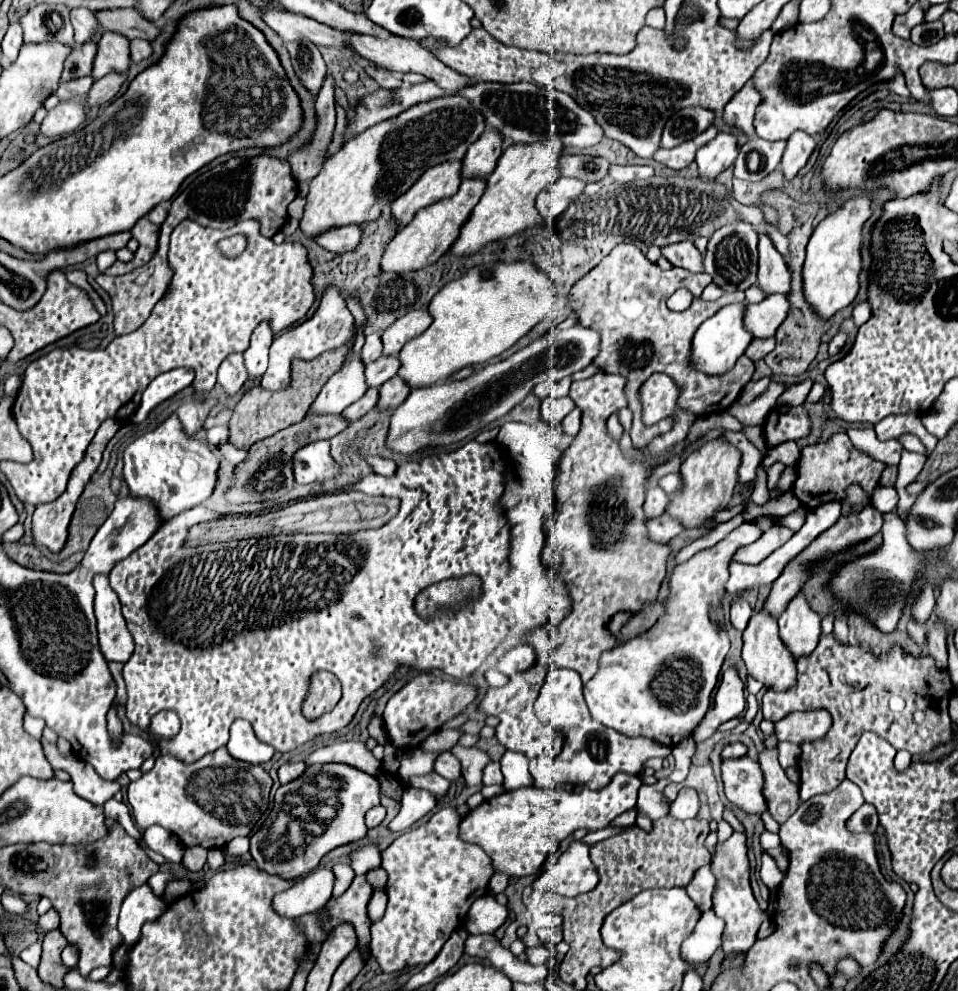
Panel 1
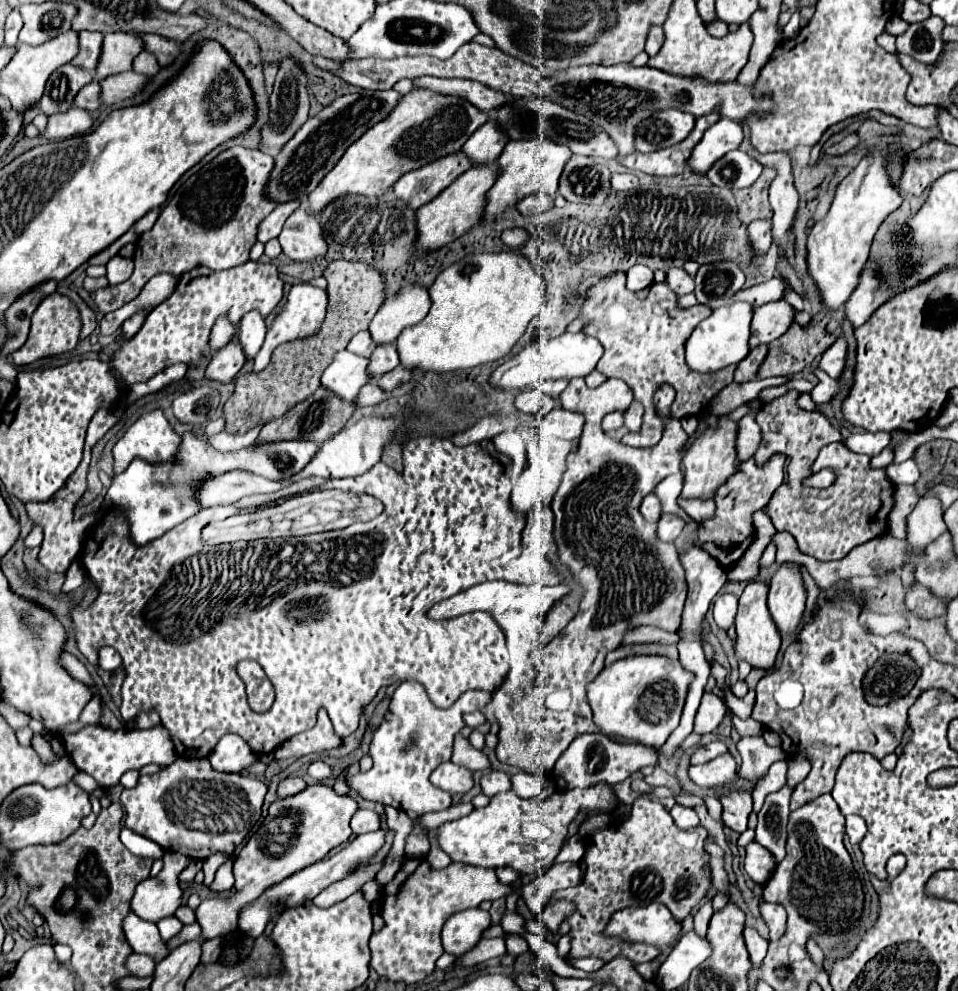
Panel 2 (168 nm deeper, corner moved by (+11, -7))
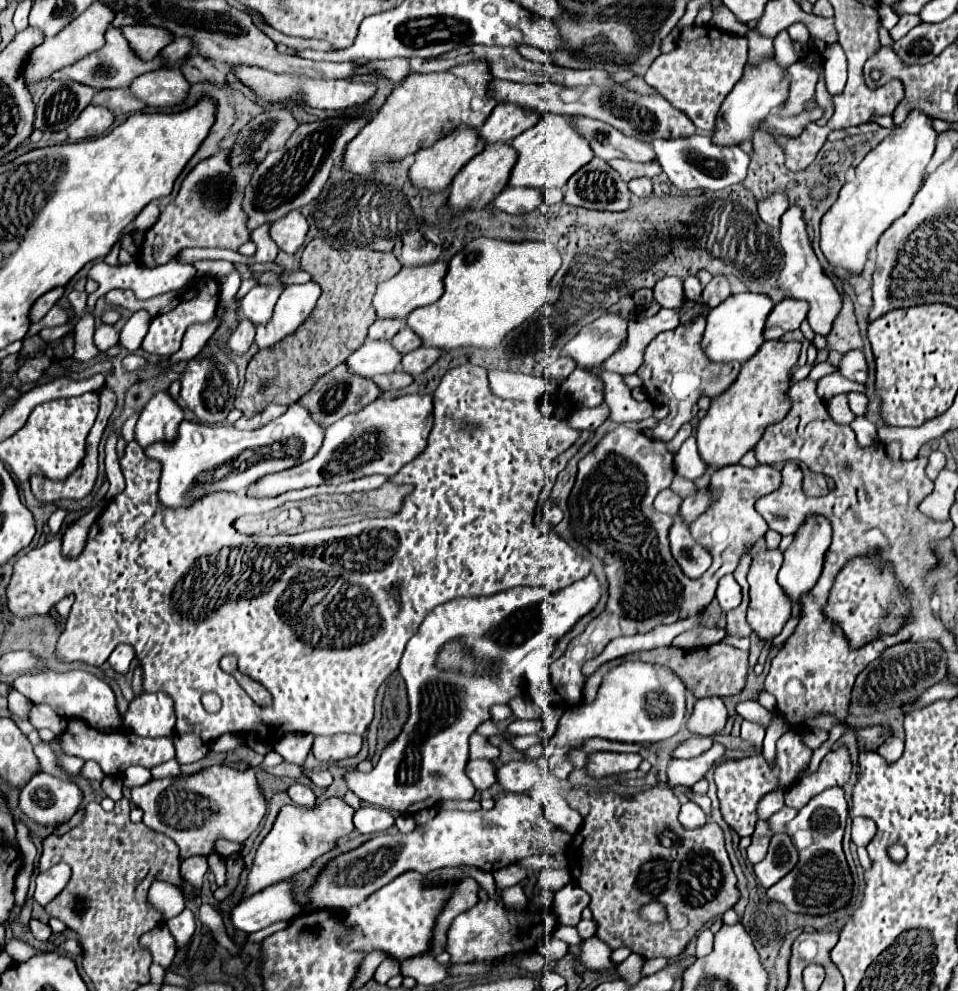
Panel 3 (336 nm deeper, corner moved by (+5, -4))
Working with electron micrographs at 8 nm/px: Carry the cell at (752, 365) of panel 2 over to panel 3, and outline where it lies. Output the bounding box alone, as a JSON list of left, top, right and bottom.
[696,341,800,471]

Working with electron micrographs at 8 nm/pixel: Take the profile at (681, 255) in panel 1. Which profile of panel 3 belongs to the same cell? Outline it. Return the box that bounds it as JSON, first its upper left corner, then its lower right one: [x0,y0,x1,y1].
[684,275,702,303]

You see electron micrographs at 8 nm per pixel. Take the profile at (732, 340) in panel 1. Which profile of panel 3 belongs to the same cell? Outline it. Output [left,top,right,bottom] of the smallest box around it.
[700,291,772,363]

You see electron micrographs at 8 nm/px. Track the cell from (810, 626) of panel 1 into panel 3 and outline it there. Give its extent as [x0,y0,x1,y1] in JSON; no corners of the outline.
[778,515,832,603]

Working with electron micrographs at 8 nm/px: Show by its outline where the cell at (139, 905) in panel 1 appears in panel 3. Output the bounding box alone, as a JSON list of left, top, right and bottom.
[140,923,178,969]

